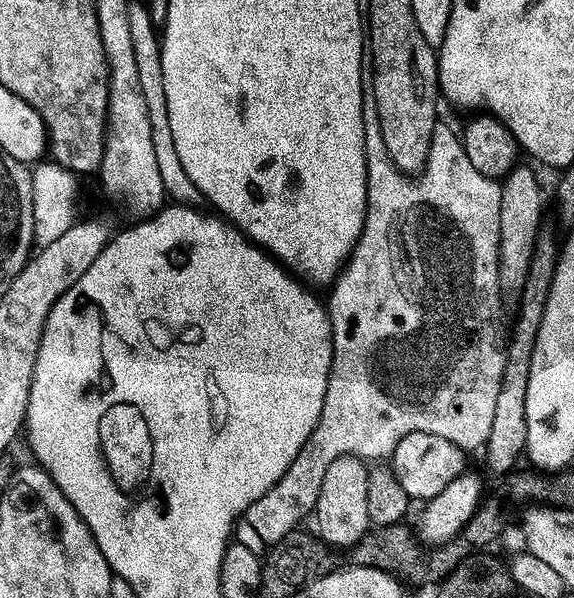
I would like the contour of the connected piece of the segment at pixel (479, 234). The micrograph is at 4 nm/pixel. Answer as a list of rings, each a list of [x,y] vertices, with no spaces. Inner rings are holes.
[[[366,83],[362,87],[362,114],[364,115],[364,147],[366,148],[366,207],[362,214],[362,228],[364,230],[364,240],[359,239],[354,245],[354,250],[351,251],[349,257],[346,258],[344,264],[341,266],[340,272],[333,282],[332,288],[329,290],[330,301],[328,300],[328,312],[330,314],[330,333],[334,336],[334,354],[332,355],[332,363],[330,364],[330,378],[328,379],[328,387],[326,388],[326,394],[324,395],[324,407],[320,411],[320,419],[316,423],[316,427],[312,431],[312,435],[304,443],[304,447],[300,451],[300,455],[296,455],[296,459],[292,459],[292,463],[288,467],[288,471],[284,471],[284,475],[281,479],[274,484],[269,491],[264,495],[260,495],[260,499],[256,499],[256,503],[252,503],[244,514],[244,521],[250,524],[250,529],[259,537],[262,541],[267,541],[267,546],[274,546],[280,539],[284,539],[284,535],[295,532],[299,528],[298,525],[307,516],[308,518],[314,512],[314,504],[318,501],[320,495],[320,483],[324,483],[324,471],[328,471],[328,466],[331,463],[336,463],[336,459],[341,457],[360,457],[363,459],[371,459],[370,457],[382,457],[378,459],[386,459],[391,456],[396,443],[400,443],[400,439],[404,439],[404,435],[409,433],[415,433],[416,431],[424,431],[428,435],[440,435],[444,439],[448,439],[453,445],[459,445],[464,451],[471,451],[470,449],[481,450],[485,446],[486,441],[489,439],[490,432],[492,431],[492,419],[495,418],[496,408],[496,397],[500,393],[501,377],[504,375],[504,367],[506,361],[506,348],[508,340],[508,323],[506,327],[506,309],[502,306],[502,299],[504,299],[504,292],[501,287],[500,279],[498,278],[498,248],[500,247],[500,195],[502,194],[501,184],[497,180],[492,178],[485,178],[484,175],[480,175],[480,172],[476,171],[472,167],[471,160],[465,154],[465,147],[462,145],[462,139],[459,130],[454,130],[450,125],[442,125],[443,123],[435,124],[434,130],[432,131],[432,143],[430,144],[430,150],[426,156],[426,167],[422,170],[420,176],[417,179],[411,179],[407,174],[401,173],[400,170],[392,163],[392,159],[388,155],[388,151],[384,147],[384,139],[382,138],[382,132],[380,131],[380,115],[376,111],[376,95],[374,94],[373,84]]]

